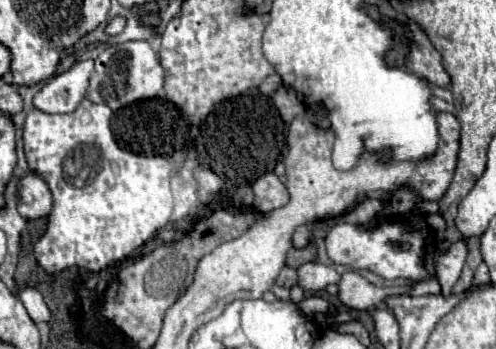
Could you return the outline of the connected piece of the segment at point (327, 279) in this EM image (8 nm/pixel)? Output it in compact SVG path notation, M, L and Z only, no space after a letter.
M316 261L300 265L298 267L298 277L300 277L298 285L304 291L313 292L318 291L318 289L324 289L330 283L338 283L340 281L340 275L334 271L334 267L324 265L324 263L316 263Z

